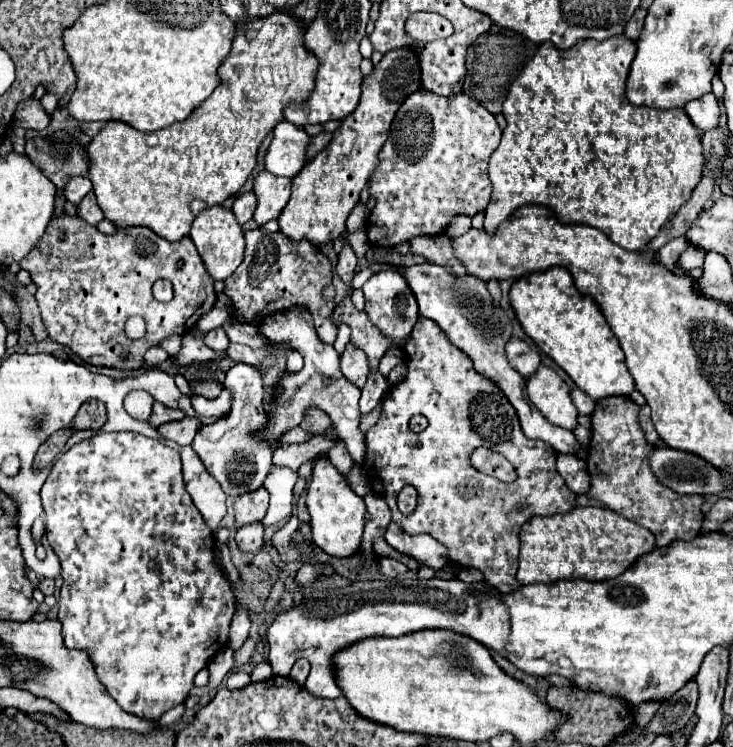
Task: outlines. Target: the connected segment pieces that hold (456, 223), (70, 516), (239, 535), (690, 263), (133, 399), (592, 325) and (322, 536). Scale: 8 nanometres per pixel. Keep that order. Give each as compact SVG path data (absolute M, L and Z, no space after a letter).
M455 216L455 218L449 222L449 226L447 226L445 232L447 232L449 238L457 238L457 236L465 234L469 228L471 228L471 220L469 220L467 216Z
M115 432L115 434L95 434L89 440L83 440L75 446L71 446L65 454L57 458L53 464L43 490L43 508L47 514L47 540L53 548L53 552L61 560L61 598L59 598L59 622L63 624L63 642L67 648L85 650L89 654L89 660L97 672L99 682L105 686L105 690L111 694L111 698L129 714L157 720L161 714L171 710L177 704L183 704L183 700L189 696L189 690L193 688L193 678L199 670L203 670L209 660L227 646L227 634L229 624L235 612L235 596L231 590L229 580L221 572L221 568L215 562L213 548L207 546L207 542L213 540L211 530L207 528L205 520L197 512L189 492L185 490L183 476L181 476L181 460L177 456L175 448L169 448L161 440L153 440L141 434L133 432Z
M249 524L245 528L239 528L235 532L235 542L241 552L253 552L257 554L263 548L263 524Z
M689 246L689 248L679 256L679 266L681 266L681 270L689 272L689 270L701 268L703 254L705 254L705 250L701 250L701 248L697 248L697 246Z
M133 390L125 396L125 410L137 420L147 420L149 412L151 412L151 406L153 406L153 400L147 392Z
M549 268L517 280L509 292L511 306L529 338L551 356L593 402L607 396L629 396L635 390L625 366L623 350L613 336L601 308L581 294L565 268Z
M327 458L313 460L313 478L307 492L307 510L313 540L325 554L335 558L351 558L359 552L365 526L365 502L347 486L343 474L339 474L339 470Z

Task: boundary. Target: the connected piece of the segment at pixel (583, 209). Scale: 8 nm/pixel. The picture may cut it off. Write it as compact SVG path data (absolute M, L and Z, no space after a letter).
M613 36L611 40L603 40L603 42L587 40L587 42L575 44L575 48L571 48L571 50L559 50L553 44L539 46L537 54L529 60L529 64L523 68L523 72L511 84L507 98L503 102L503 114L507 120L507 128L503 130L499 148L493 152L493 156L489 160L489 178L493 184L493 194L491 194L491 202L485 210L485 226L483 226L485 232L495 234L497 226L503 220L507 220L517 208L537 204L537 206L549 208L557 216L557 220L565 220L565 224L587 224L587 226L599 228L617 246L621 246L629 252L639 252L643 246L647 246L657 236L661 226L667 220L671 220L677 214L677 210L691 198L695 186L699 184L699 180L703 176L703 164L705 164L699 132L697 132L697 128L693 128L693 124L689 124L689 118L685 116L683 108L665 112L665 110L629 104L629 100L625 98L625 80L627 80L629 66L631 66L633 58L635 58L635 42L631 42L625 36Z

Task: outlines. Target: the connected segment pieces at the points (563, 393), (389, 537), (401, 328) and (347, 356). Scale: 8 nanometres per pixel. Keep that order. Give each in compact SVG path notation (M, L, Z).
M539 366L535 374L525 378L529 400L543 412L543 416L563 428L577 426L577 408L569 398L569 386L547 366Z
M391 522L387 526L387 532L383 538L393 550L397 550L403 556L413 558L419 566L429 566L433 570L443 568L441 560L445 560L445 548L441 548L437 544L437 540L433 540L433 536L429 536L429 534L411 536L411 534L403 532L399 524Z
M381 270L381 272L373 274L363 284L363 292L365 292L365 312L371 318L371 322L385 336L389 336L389 338L399 342L399 340L403 340L413 330L413 326L417 324L417 318L419 318L417 300L409 292L409 286L405 284L403 276L397 270Z
M347 344L345 352L341 356L341 372L353 384L363 388L365 380L367 380L367 374L369 374L369 364L367 364L365 352L355 348L355 346L351 346L351 344Z

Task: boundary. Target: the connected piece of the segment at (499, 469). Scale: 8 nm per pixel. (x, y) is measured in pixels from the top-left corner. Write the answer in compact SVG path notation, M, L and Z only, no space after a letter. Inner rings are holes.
M477 448L471 456L471 462L479 472L491 474L491 476L499 478L501 482L513 482L515 480L513 466L497 452L491 452L487 448Z

